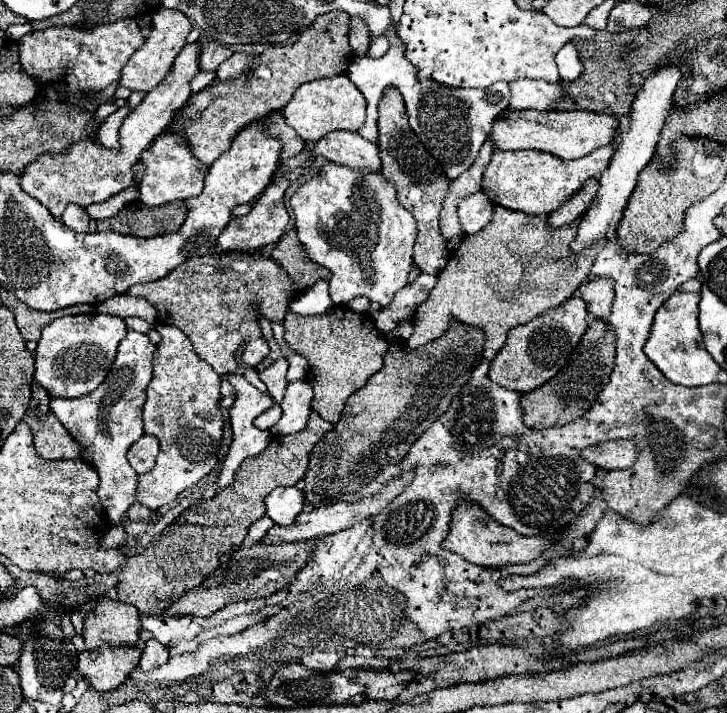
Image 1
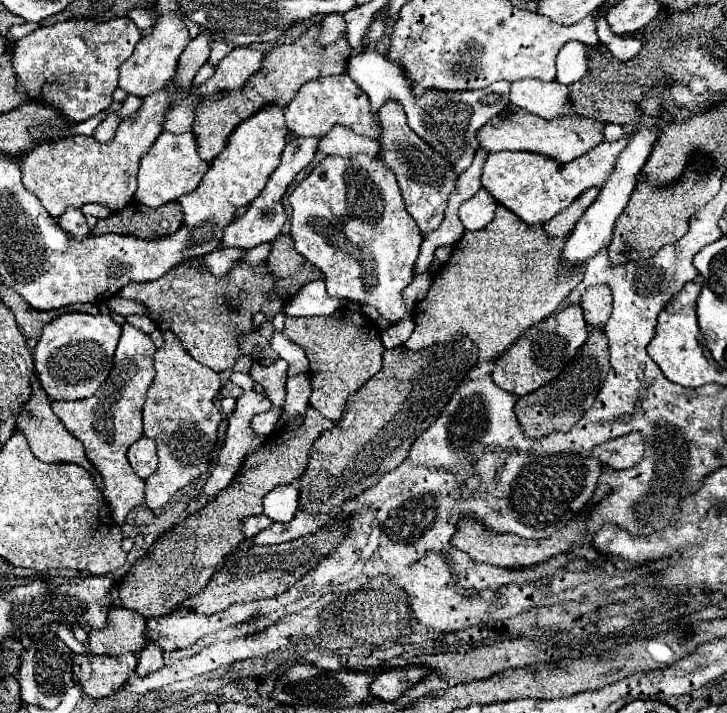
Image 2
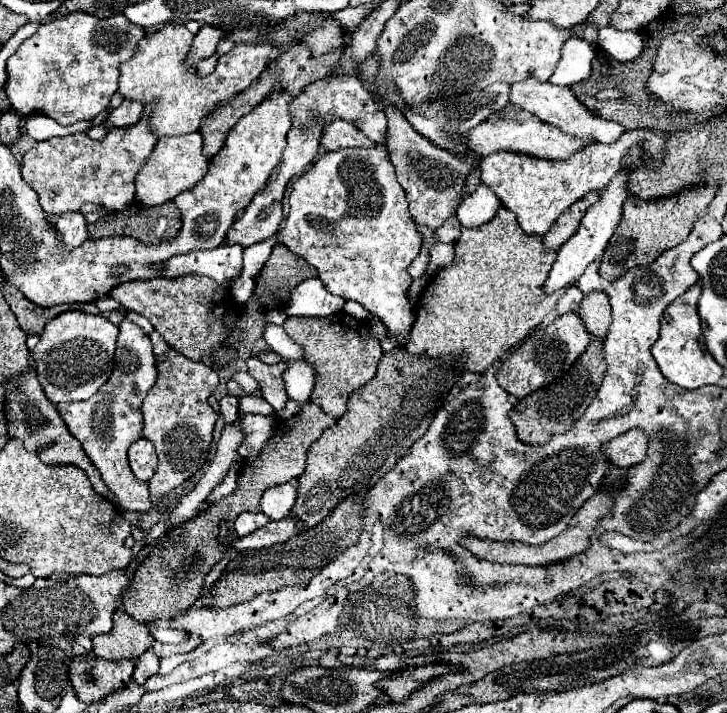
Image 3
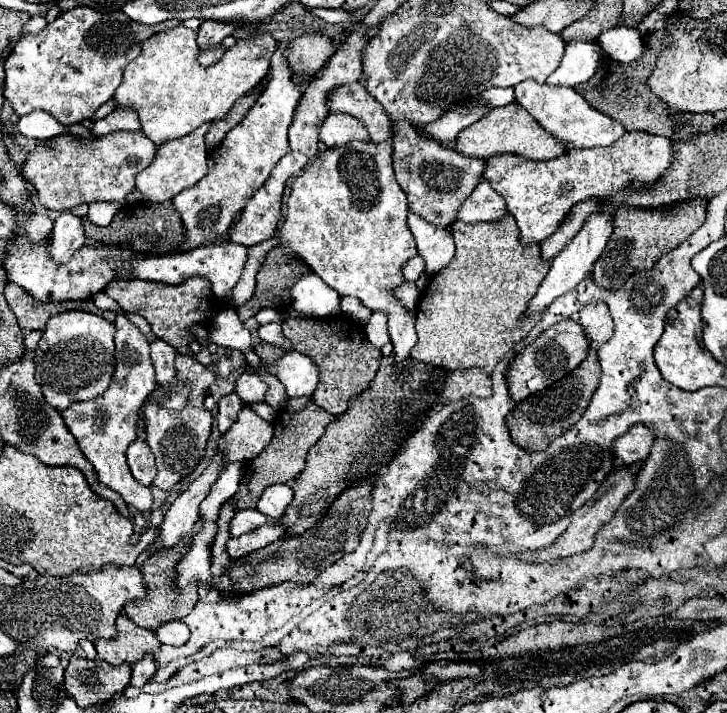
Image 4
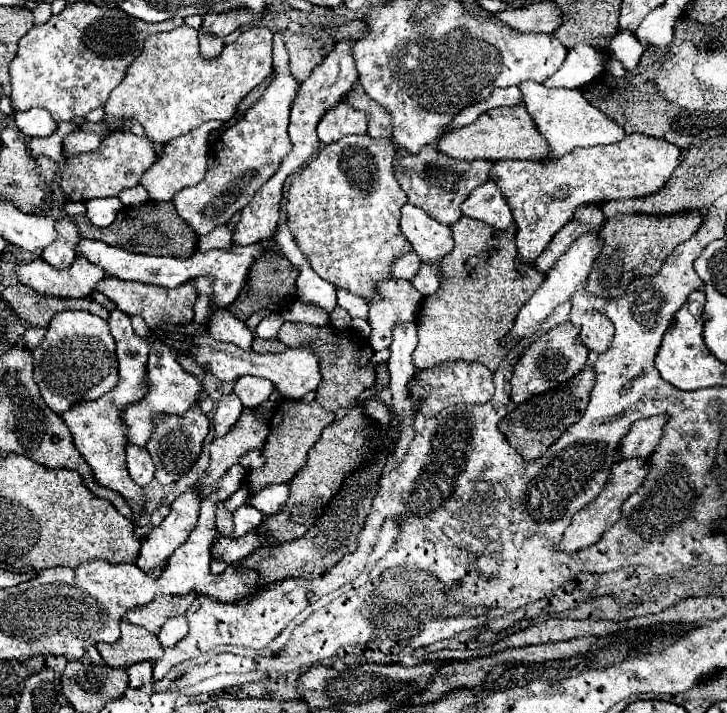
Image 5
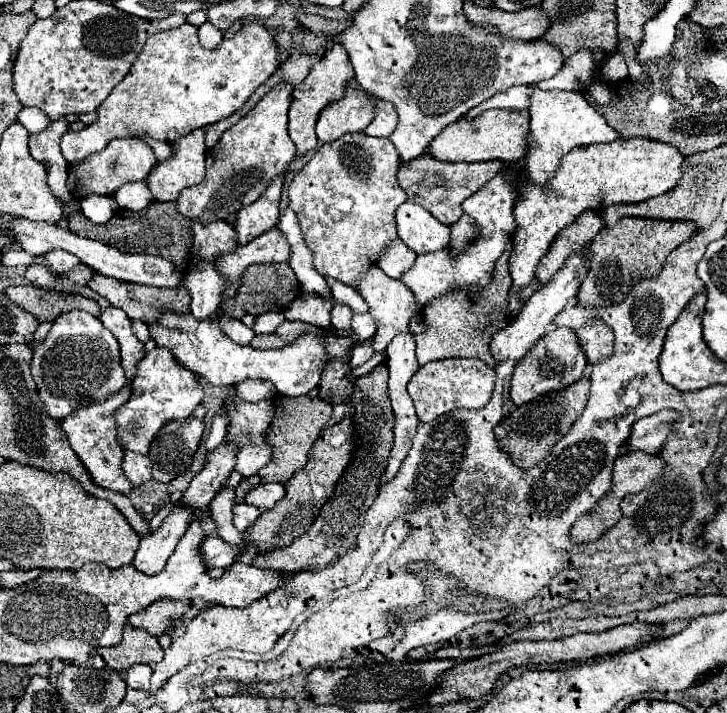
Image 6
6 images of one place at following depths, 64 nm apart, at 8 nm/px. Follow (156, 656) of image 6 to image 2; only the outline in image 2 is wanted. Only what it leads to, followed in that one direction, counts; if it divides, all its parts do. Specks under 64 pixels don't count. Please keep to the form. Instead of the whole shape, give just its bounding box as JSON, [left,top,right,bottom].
[88,606,148,656]

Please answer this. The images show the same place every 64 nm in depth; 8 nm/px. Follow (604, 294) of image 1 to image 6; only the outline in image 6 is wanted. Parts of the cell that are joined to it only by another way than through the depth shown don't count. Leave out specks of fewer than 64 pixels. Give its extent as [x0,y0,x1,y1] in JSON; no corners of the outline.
[576,320,614,364]

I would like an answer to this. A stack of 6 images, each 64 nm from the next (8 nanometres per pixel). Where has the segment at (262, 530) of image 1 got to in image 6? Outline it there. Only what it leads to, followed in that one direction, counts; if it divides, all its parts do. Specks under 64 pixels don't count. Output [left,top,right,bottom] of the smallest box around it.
[232,504,260,532]

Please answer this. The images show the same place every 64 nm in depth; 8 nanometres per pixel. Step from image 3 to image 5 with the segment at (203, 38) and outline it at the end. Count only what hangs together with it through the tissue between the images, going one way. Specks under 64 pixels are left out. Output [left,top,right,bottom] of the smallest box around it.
[202,8,266,36]

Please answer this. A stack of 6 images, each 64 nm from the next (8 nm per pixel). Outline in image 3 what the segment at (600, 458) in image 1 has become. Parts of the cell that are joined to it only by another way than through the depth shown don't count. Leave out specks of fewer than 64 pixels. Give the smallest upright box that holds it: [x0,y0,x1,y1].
[604,428,648,468]

